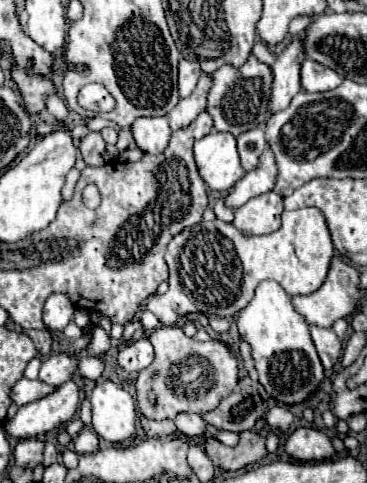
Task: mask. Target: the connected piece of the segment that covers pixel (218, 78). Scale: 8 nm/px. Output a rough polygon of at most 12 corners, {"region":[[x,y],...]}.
{"region":[[249,55],[213,73],[215,131],[241,135],[269,117],[273,71]]}

